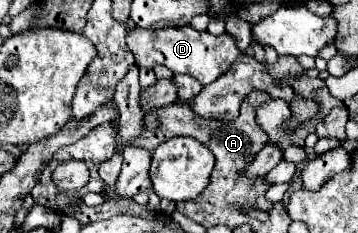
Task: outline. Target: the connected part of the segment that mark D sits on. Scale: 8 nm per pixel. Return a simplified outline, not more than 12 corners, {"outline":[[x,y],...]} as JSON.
{"outline":[[191,26],[127,34],[139,68],[203,86],[243,54],[235,36]]}

